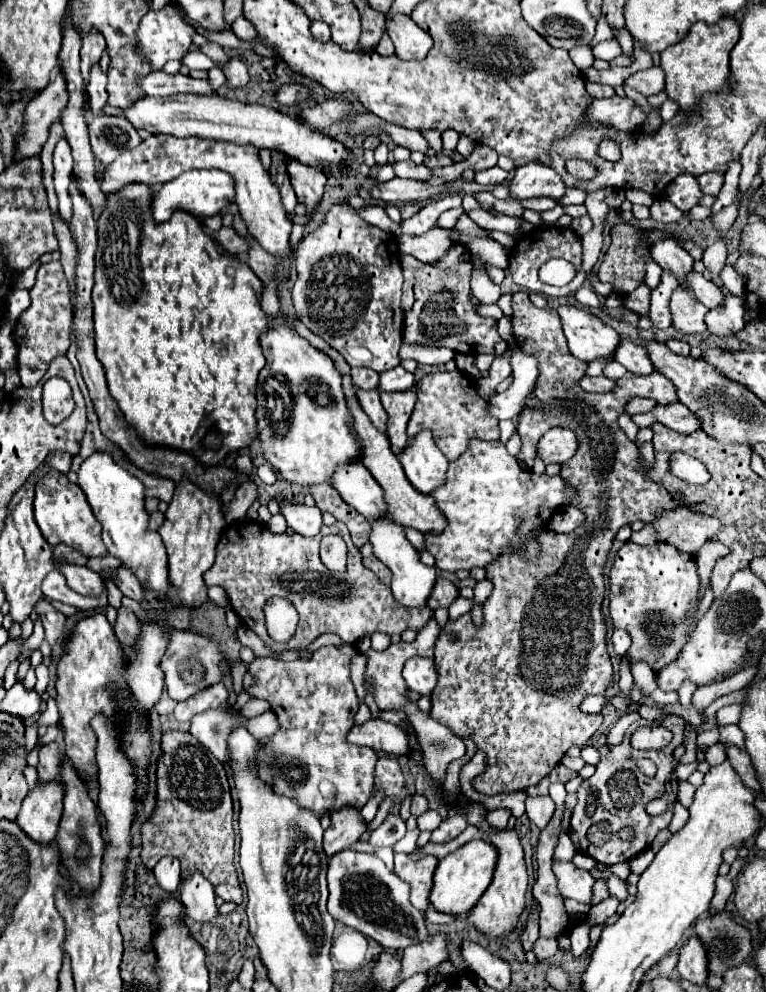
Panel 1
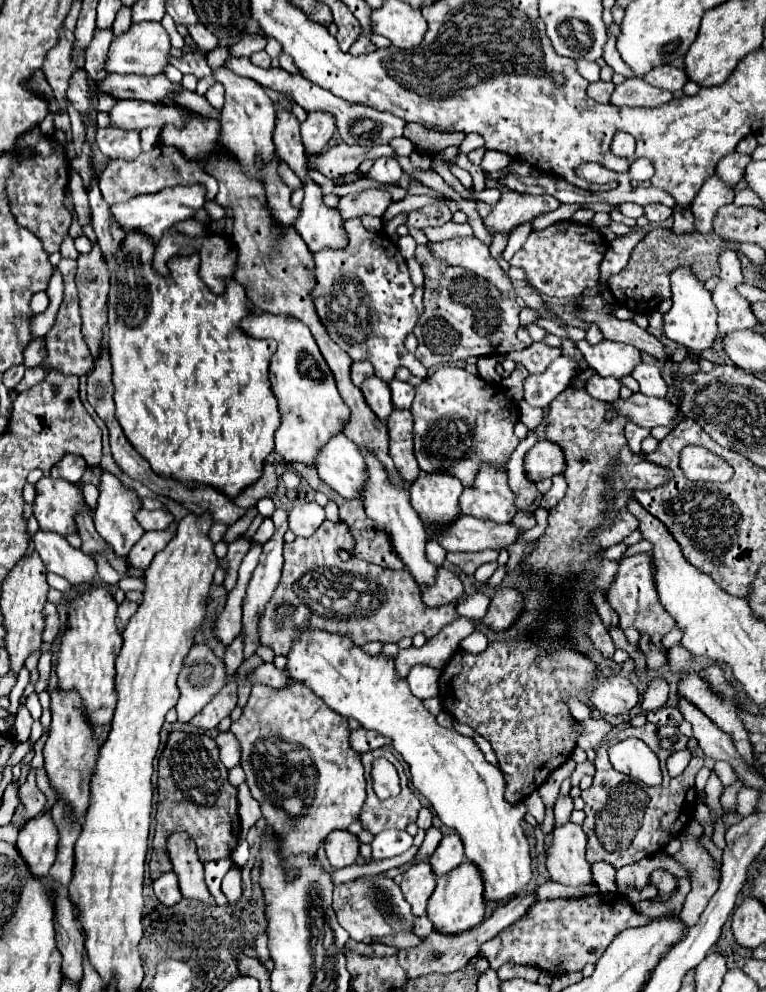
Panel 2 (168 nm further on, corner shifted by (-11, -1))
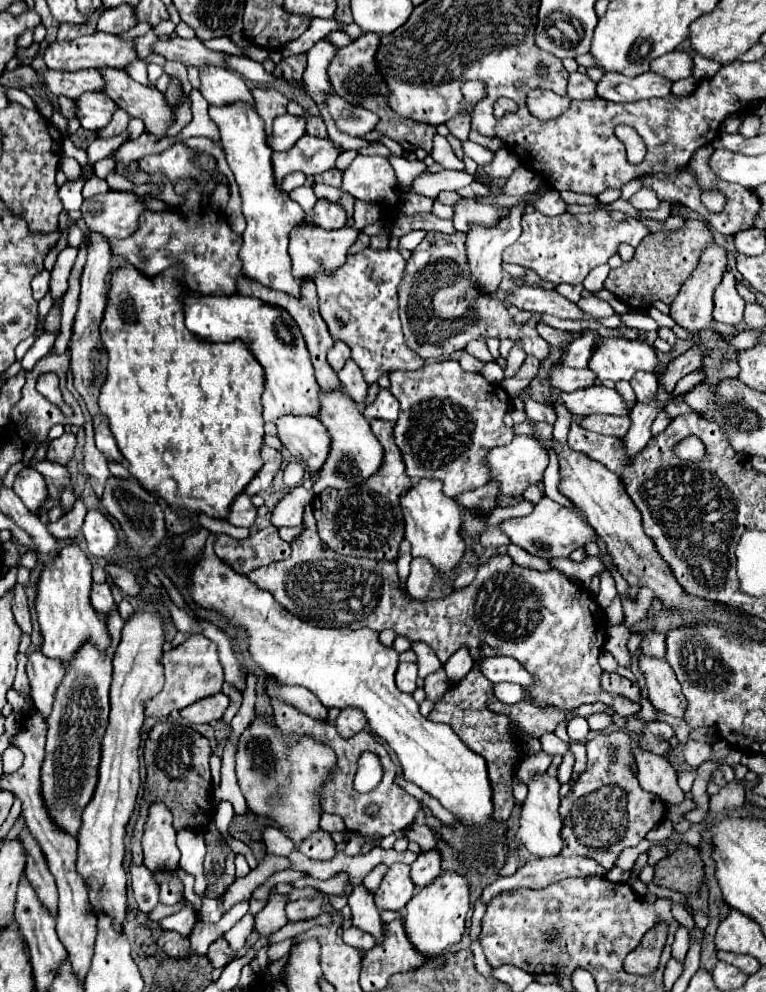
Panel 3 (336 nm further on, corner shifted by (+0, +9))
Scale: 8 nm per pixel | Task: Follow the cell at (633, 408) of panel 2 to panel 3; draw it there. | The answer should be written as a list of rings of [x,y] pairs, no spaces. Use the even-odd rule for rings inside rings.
[[[589,386],[575,392],[561,392],[555,396],[551,390],[543,396],[543,402],[549,406],[555,406],[561,402],[573,416],[583,418],[589,414],[615,414],[615,416],[629,416],[631,410],[625,406],[623,398],[607,386]]]

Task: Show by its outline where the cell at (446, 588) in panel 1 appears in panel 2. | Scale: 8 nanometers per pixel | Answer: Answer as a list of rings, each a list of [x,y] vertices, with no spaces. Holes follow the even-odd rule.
[[[438,568],[438,578],[434,588],[422,588],[422,600],[430,608],[438,608],[442,604],[454,604],[464,596],[464,586],[458,576],[454,576],[446,568]]]

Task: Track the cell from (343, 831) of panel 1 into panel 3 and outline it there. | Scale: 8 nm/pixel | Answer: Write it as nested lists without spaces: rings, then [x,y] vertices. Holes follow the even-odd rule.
[[[313,832],[299,844],[299,852],[303,852],[311,860],[329,860],[335,856],[335,842],[329,832]]]

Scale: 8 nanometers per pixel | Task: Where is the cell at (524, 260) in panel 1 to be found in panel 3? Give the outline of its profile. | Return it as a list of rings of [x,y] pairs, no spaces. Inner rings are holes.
[[[595,210],[591,214],[581,214],[575,220],[573,214],[561,214],[555,218],[537,216],[537,212],[523,214],[521,220],[523,232],[515,244],[511,244],[503,252],[503,262],[531,268],[543,280],[553,284],[581,284],[585,276],[599,264],[607,264],[607,260],[619,252],[621,244],[629,244],[637,248],[641,240],[651,232],[641,220],[613,220],[607,210]]]

